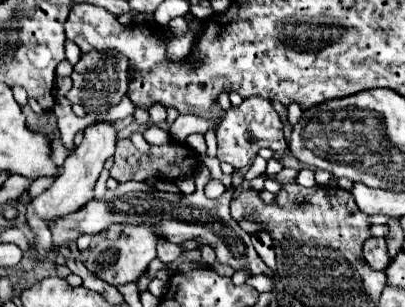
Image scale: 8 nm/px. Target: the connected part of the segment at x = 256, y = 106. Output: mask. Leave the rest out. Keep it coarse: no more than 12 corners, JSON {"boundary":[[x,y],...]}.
{"boundary":[[243,99],[217,127],[217,159],[247,167],[287,149],[271,101]]}

